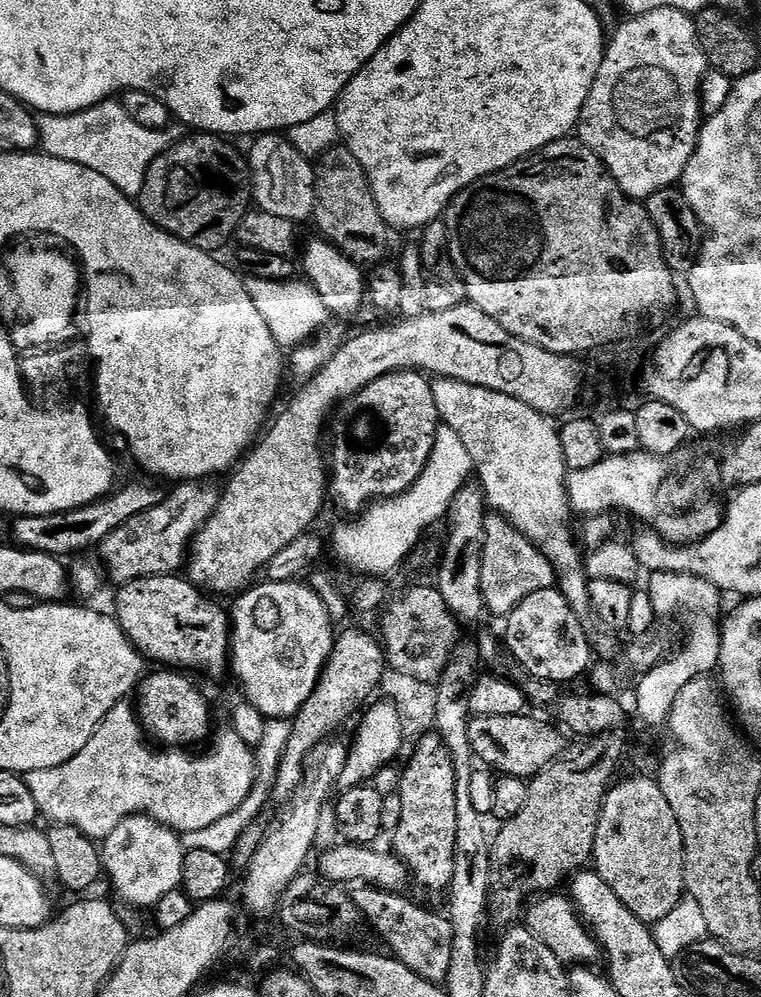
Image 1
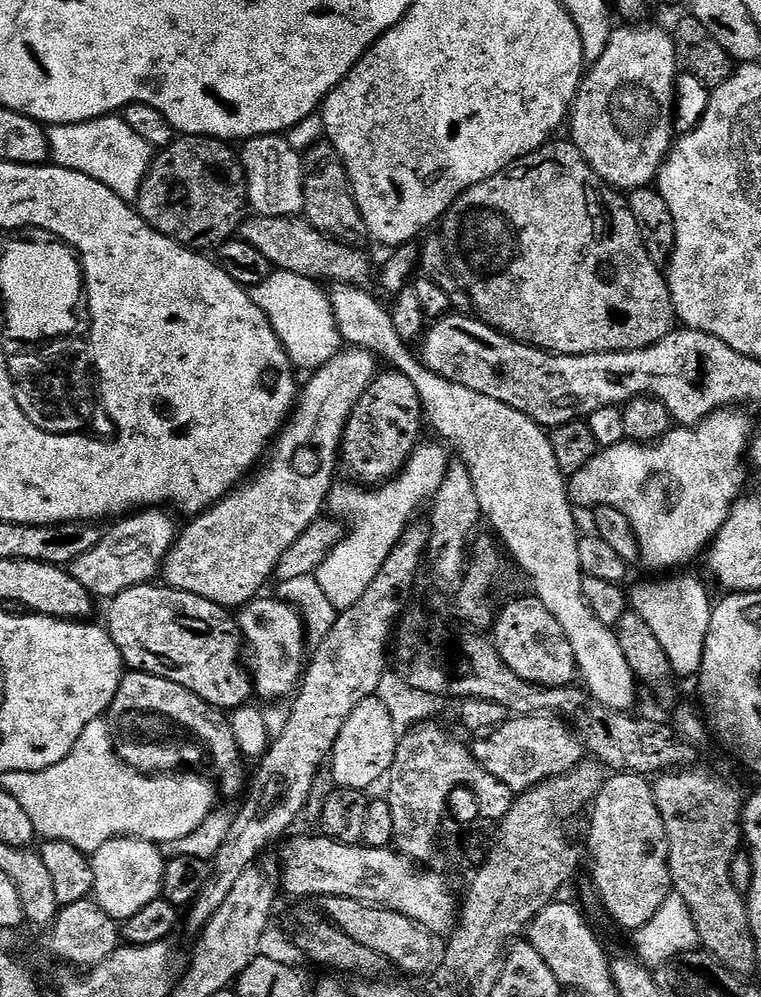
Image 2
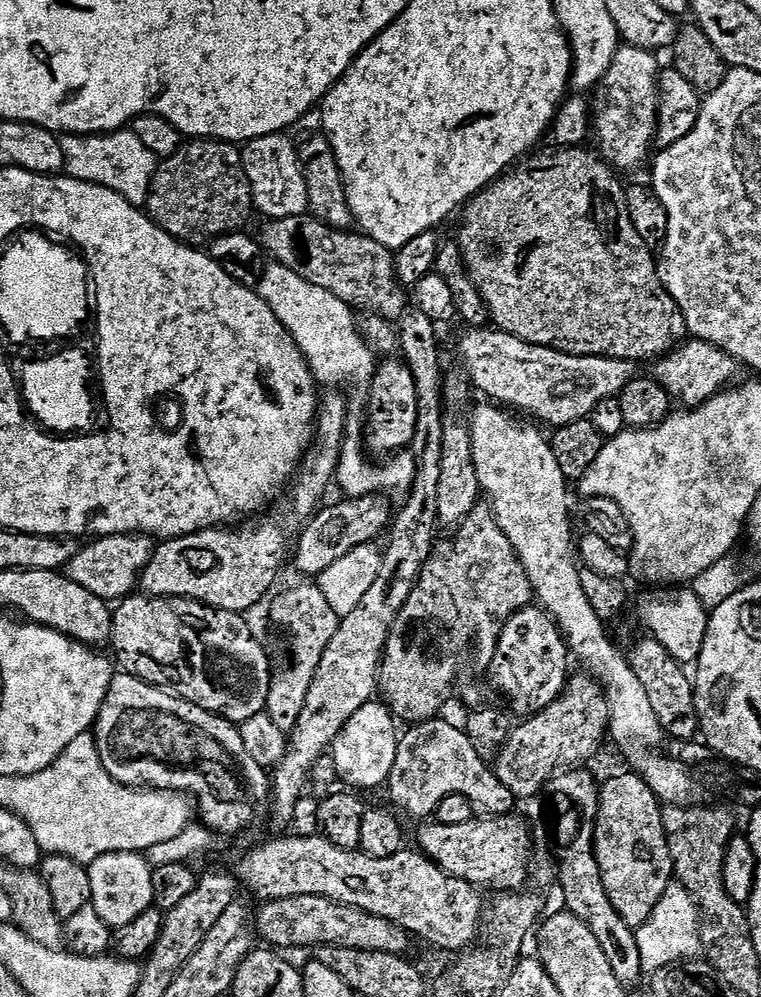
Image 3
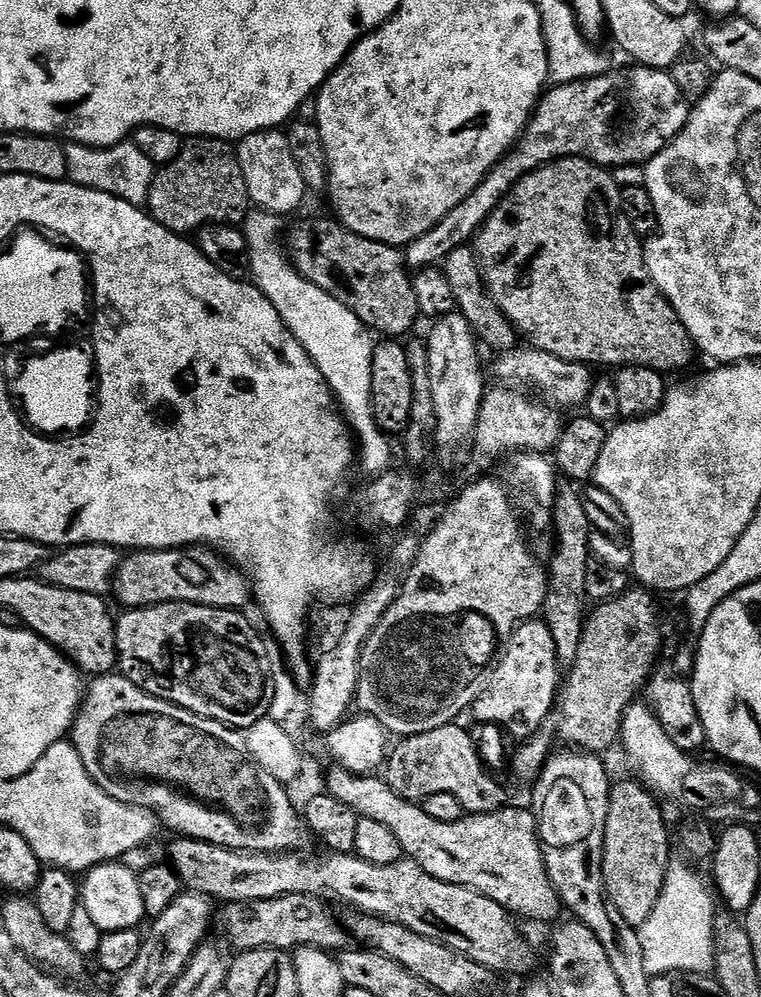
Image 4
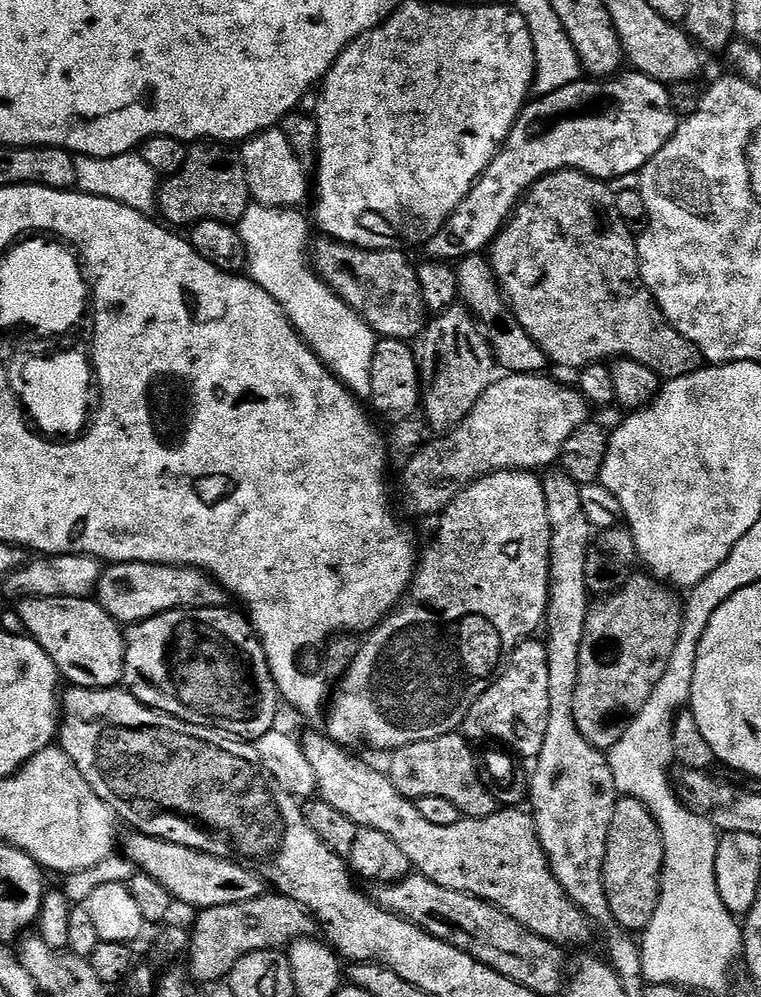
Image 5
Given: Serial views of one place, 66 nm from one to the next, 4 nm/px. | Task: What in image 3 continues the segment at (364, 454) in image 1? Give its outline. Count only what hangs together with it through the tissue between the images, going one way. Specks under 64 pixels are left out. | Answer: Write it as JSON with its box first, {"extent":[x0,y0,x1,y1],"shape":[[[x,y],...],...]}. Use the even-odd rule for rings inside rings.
{"extent":[364,358,418,458],"shape":[[[396,358],[385,359],[388,361],[377,367],[372,375],[372,386],[366,393],[364,442],[367,451],[379,458],[388,458],[401,449],[407,449],[414,438],[414,422],[418,422],[418,394],[412,371],[399,359],[392,359]]]}

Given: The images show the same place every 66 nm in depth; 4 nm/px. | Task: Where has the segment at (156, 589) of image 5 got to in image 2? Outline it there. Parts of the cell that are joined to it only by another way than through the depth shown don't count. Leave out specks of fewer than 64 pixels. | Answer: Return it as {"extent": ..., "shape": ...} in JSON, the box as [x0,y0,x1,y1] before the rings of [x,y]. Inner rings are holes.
{"extent":[162,346,378,610],"shape":[[[353,346],[345,347],[334,357],[330,362],[326,362],[321,368],[315,369],[311,373],[312,376],[308,380],[308,385],[303,385],[302,391],[299,393],[298,399],[294,405],[294,411],[291,413],[290,419],[281,427],[277,437],[270,445],[270,451],[267,453],[266,459],[259,465],[258,471],[255,474],[249,475],[247,479],[236,485],[228,495],[217,500],[211,508],[206,509],[205,512],[193,515],[192,520],[188,525],[183,525],[182,531],[177,535],[176,541],[172,543],[172,548],[168,551],[168,557],[164,559],[164,566],[162,569],[163,583],[170,588],[177,588],[183,592],[190,594],[198,594],[202,598],[206,598],[210,602],[220,604],[222,607],[229,610],[240,610],[245,604],[251,603],[252,600],[257,599],[265,590],[264,583],[268,579],[272,580],[276,566],[279,560],[301,537],[302,532],[310,527],[314,521],[322,516],[325,511],[325,504],[328,498],[328,491],[332,489],[334,481],[337,479],[336,468],[338,472],[338,457],[342,452],[342,441],[344,439],[344,427],[348,425],[348,419],[352,417],[352,411],[357,402],[360,401],[360,396],[368,388],[368,385],[376,379],[378,375],[377,357],[365,348],[358,348]]]}

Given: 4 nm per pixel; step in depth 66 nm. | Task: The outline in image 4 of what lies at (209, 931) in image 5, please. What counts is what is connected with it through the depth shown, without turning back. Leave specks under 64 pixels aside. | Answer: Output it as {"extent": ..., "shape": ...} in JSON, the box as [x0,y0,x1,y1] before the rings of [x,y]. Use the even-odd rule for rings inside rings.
{"extent":[223,894,350,954],"shape":[[[294,894],[230,904],[223,909],[224,928],[228,931],[229,942],[240,952],[269,948],[291,953],[297,948],[323,948],[336,954],[349,947],[350,936],[345,929],[345,933],[340,929],[339,922],[324,903],[323,899],[314,896]]]}

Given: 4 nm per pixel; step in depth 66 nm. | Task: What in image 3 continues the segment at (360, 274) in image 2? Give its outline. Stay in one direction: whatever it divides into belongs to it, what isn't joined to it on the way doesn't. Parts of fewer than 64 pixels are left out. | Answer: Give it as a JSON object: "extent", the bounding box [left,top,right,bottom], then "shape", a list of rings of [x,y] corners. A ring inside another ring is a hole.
{"extent":[258,214,409,322],"shape":[[[311,214],[269,219],[265,224],[258,232],[261,249],[275,263],[294,270],[298,278],[306,278],[306,282],[322,286],[322,290],[334,294],[334,298],[342,298],[349,308],[361,308],[361,313],[396,322],[409,307],[406,288],[396,277],[393,249],[374,242],[374,238],[356,230],[331,228]]]}

